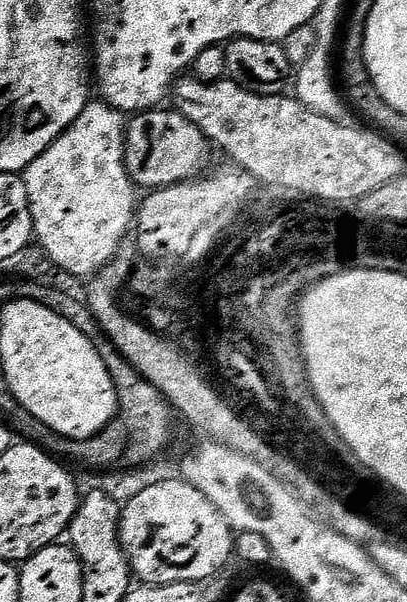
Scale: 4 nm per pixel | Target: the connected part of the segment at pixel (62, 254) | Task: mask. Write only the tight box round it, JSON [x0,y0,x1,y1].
[23,103,139,278]

